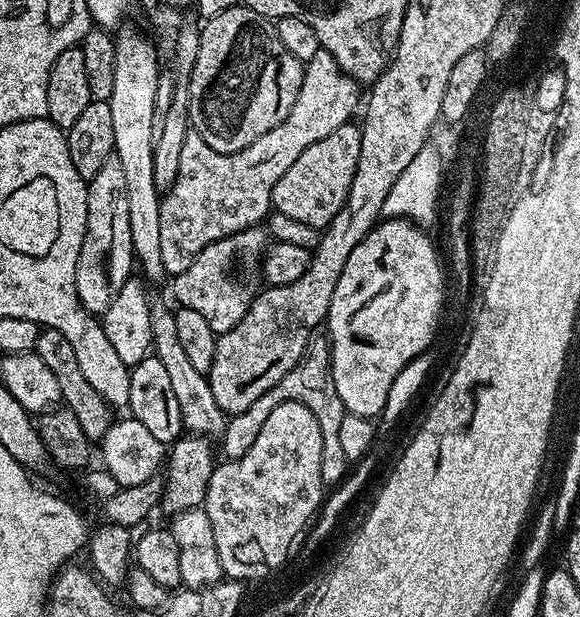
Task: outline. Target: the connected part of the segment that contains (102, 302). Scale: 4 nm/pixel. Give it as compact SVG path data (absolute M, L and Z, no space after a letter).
M110 157L87 184L88 219L80 259L76 263L76 289L78 298L88 312L101 315L116 299L116 291L131 280L130 268L136 260L128 219L128 193L125 190L125 172L120 159Z

